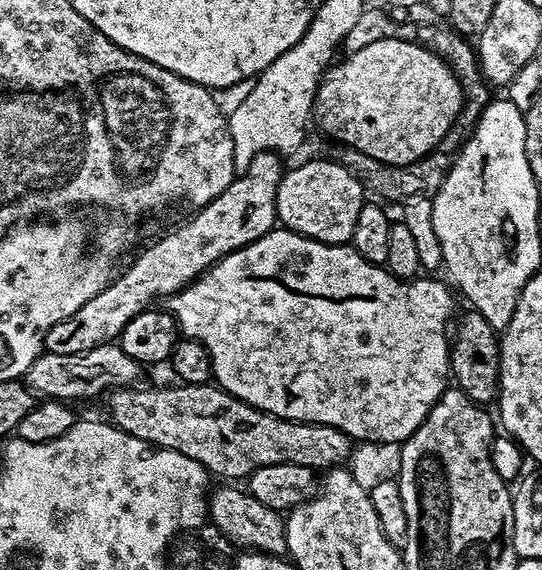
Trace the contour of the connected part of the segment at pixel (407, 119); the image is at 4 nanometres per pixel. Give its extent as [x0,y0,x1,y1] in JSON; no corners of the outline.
[312,35,465,166]

